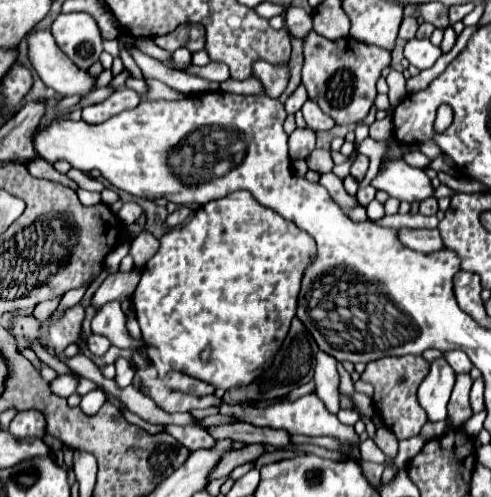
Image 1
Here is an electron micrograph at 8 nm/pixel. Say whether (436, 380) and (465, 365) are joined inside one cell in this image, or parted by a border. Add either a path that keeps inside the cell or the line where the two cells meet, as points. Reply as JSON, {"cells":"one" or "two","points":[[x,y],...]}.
{"cells":"two","points":[[442,357],[445,357],[445,360],[449,363],[449,366],[451,366],[451,368],[456,373]]}

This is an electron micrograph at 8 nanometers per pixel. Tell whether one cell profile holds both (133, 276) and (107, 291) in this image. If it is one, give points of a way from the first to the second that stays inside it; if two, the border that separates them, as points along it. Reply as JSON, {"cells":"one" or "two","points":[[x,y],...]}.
{"cells":"one","points":[[121,287]]}

